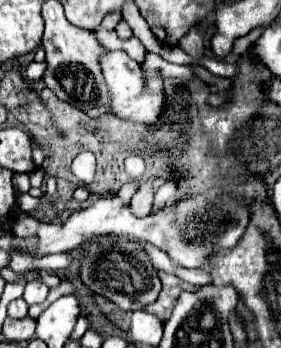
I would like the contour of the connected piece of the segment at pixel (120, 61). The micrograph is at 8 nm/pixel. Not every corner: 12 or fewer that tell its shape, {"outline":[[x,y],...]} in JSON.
{"outline":[[109,51],[99,65],[113,117],[155,123],[163,81],[143,83],[139,63]]}

